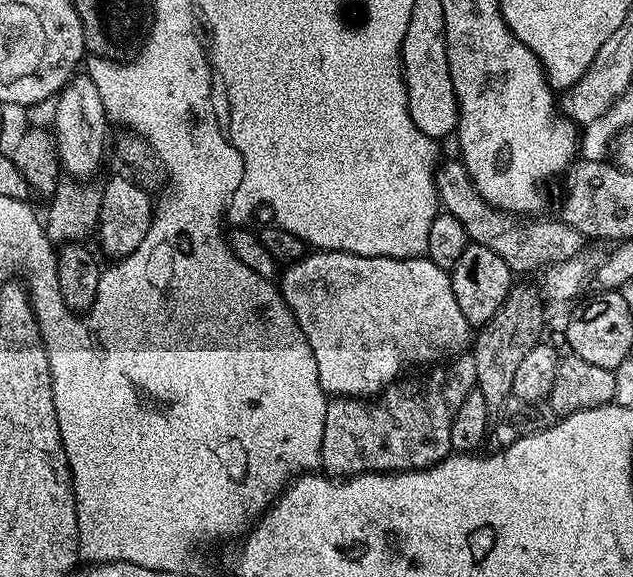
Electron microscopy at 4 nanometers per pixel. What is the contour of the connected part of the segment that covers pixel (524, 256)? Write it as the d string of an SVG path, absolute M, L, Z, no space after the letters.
M453 157L449 163L441 162L437 166L436 198L439 206L447 214L462 221L462 229L466 229L471 242L486 245L486 249L494 249L494 253L498 253L498 257L506 261L506 265L513 273L536 270L539 272L552 263L566 261L585 250L585 235L578 233L569 223L559 218L521 217L499 211L497 207L490 205L476 192L474 181L459 158Z

